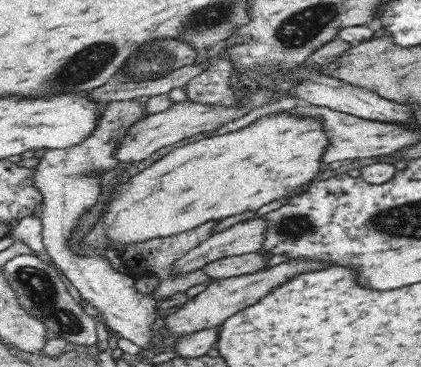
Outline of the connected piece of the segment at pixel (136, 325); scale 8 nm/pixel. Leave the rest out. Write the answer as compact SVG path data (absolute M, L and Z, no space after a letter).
M146 99L110 100L104 103L100 107L98 128L82 140L82 144L47 150L35 166L31 178L44 197L38 218L42 225L43 244L51 260L61 268L82 298L97 308L112 330L142 349L152 346L152 324L157 318L159 301L151 295L140 293L134 286L134 278L116 271L105 256L90 256L72 250L70 238L74 236L83 214L96 204L104 172L119 163L113 154L119 149L117 146L128 132L128 127L146 116Z

